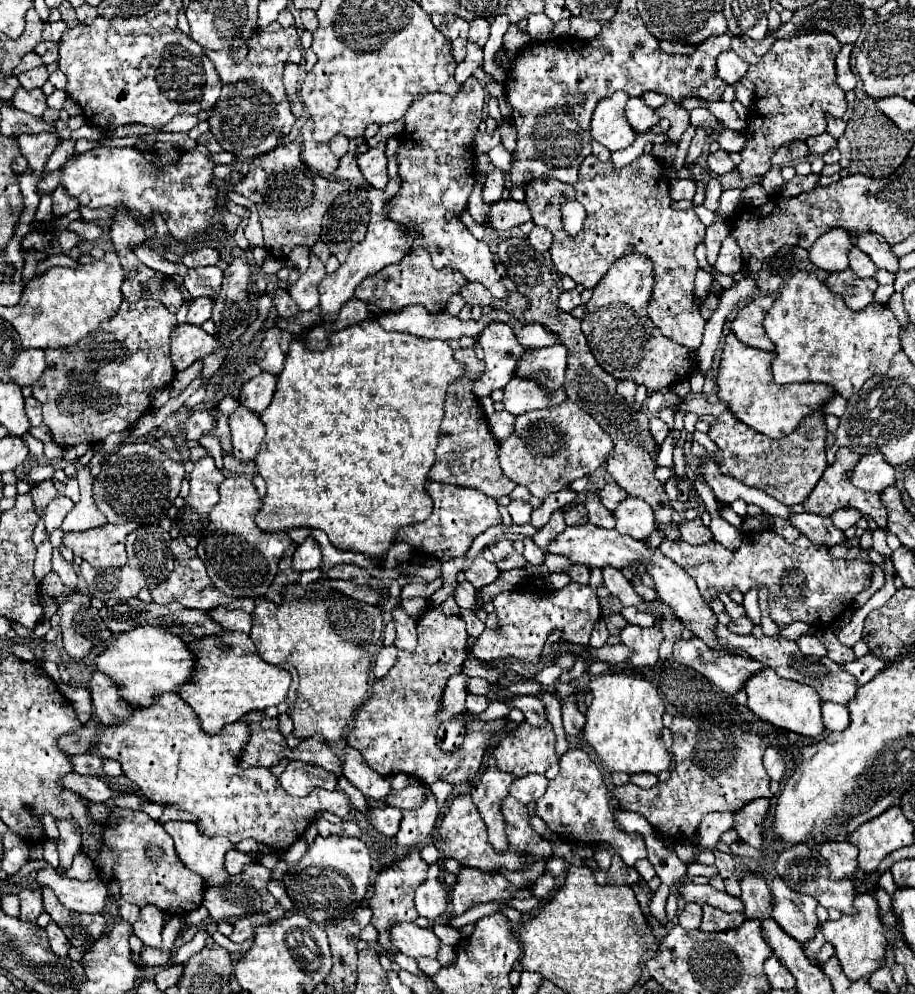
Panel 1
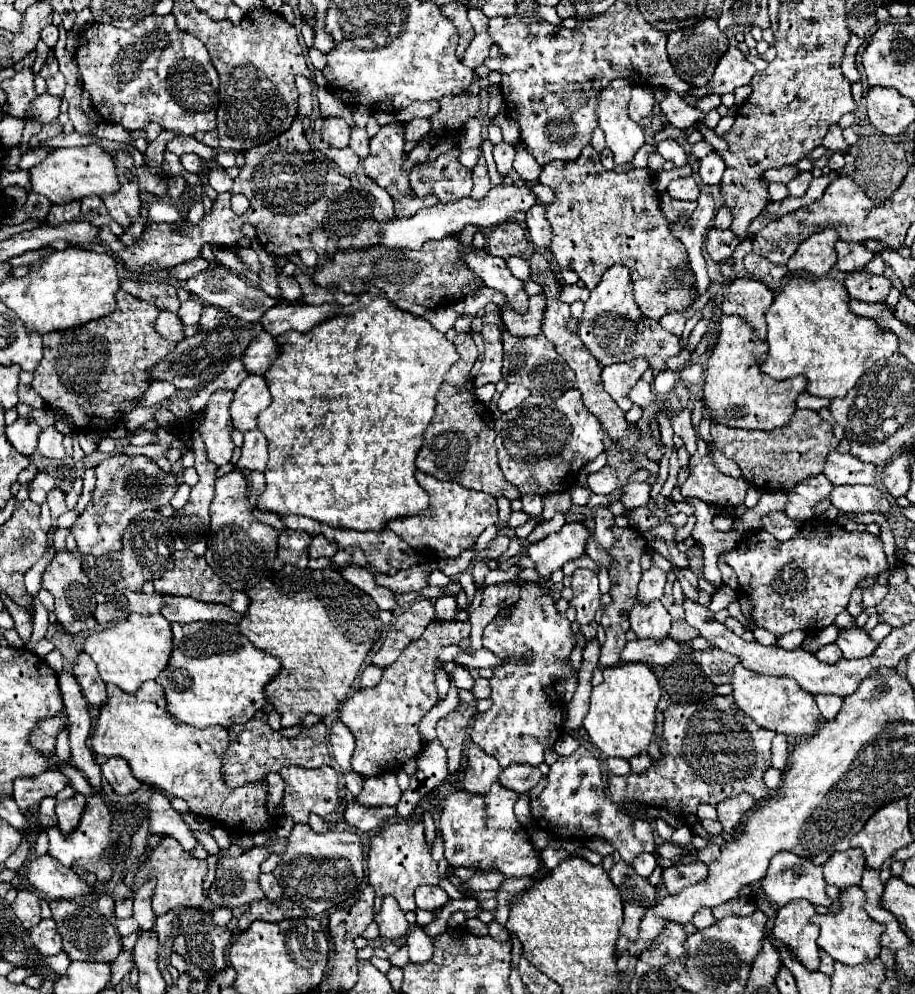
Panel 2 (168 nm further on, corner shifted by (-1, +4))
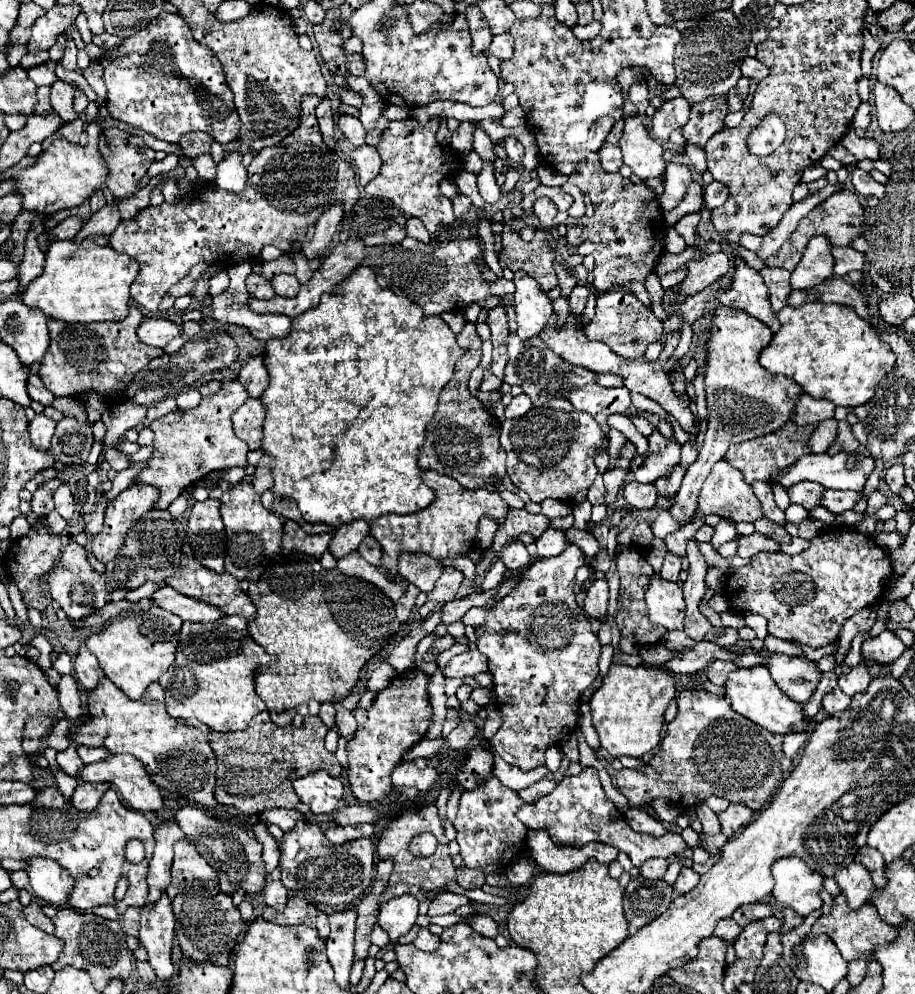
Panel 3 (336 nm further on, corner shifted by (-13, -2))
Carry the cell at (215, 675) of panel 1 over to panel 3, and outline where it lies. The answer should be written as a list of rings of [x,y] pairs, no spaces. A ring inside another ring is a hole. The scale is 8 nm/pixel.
[[[227,615],[207,625],[183,623],[175,663],[163,677],[159,677],[159,683],[165,689],[167,713],[171,713],[171,717],[181,717],[181,719],[199,719],[205,725],[209,725],[213,731],[245,731],[249,721],[257,713],[267,709],[255,691],[255,669],[275,659],[277,655],[269,655],[263,647],[259,647],[251,639],[247,621],[239,615]]]

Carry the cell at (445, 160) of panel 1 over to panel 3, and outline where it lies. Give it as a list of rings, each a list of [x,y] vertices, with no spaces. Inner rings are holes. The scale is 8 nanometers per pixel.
[[[515,271],[515,295],[513,307],[517,311],[517,335],[519,339],[537,337],[543,325],[547,325],[549,315],[553,313],[551,301],[545,291],[539,289],[539,283],[523,271]]]

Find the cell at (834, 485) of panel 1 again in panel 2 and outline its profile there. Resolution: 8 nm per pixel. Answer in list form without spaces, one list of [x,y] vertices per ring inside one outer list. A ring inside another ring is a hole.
[[[821,473],[803,479],[801,483],[797,483],[797,487],[793,487],[787,493],[785,513],[791,519],[801,519],[801,521],[811,519],[813,517],[813,505],[819,503],[821,499],[827,499],[831,489],[833,489],[833,485]]]

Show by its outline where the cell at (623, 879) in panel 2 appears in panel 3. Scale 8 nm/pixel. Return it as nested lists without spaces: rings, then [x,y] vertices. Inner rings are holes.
[[[641,875],[633,877],[625,887],[623,909],[629,921],[629,935],[635,935],[641,927],[663,915],[673,901],[673,887],[663,879],[649,881]]]

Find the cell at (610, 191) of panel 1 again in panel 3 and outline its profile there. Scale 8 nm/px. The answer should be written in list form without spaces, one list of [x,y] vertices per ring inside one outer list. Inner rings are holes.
[[[599,151],[591,153],[585,161],[577,163],[575,171],[569,175],[569,181],[577,185],[583,195],[589,197],[593,205],[591,217],[581,217],[573,227],[567,229],[565,241],[567,247],[577,247],[585,241],[595,245],[595,269],[593,269],[593,285],[605,293],[613,287],[623,287],[637,295],[637,299],[651,307],[651,297],[645,289],[647,275],[653,273],[657,261],[665,253],[663,235],[665,235],[665,219],[659,209],[659,201],[645,185],[635,185],[629,179],[623,179],[619,173],[607,173],[601,167]],[[645,187],[645,191],[641,191]]]

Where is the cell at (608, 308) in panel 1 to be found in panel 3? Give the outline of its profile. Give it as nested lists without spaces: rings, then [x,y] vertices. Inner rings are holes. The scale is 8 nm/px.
[[[613,287],[609,293],[603,293],[597,299],[597,313],[595,319],[585,325],[585,335],[589,339],[603,341],[611,347],[613,353],[625,359],[639,359],[645,355],[645,349],[651,343],[663,339],[663,323],[653,315],[649,307],[645,307],[633,293],[625,291],[623,287]]]

